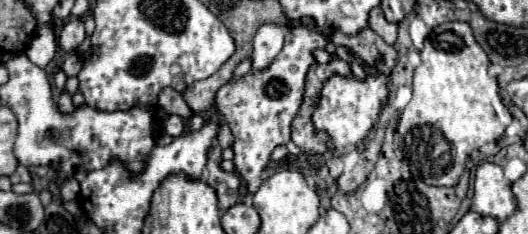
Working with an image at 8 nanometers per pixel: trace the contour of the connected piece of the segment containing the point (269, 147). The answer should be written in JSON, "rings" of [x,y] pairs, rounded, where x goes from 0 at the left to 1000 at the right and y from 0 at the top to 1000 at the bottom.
{"rings":[[[561,115],[542,141],[542,184],[527,244],[500,295],[500,312],[466,312],[455,338],[432,346],[409,397],[409,474],[432,517],[443,577],[443,705],[451,739],[470,774],[470,816],[481,825],[492,799],[496,722],[511,688],[511,654],[527,620],[549,603],[549,534],[564,483],[576,397],[576,329],[595,269],[591,209],[614,209],[617,158],[580,115]]]}

